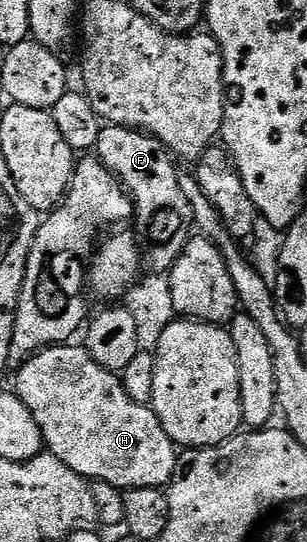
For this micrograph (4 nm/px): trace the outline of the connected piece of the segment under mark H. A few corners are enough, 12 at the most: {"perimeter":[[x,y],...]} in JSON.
{"perimeter":[[85,346],[45,347],[16,393],[87,481],[165,488],[179,452]]}

